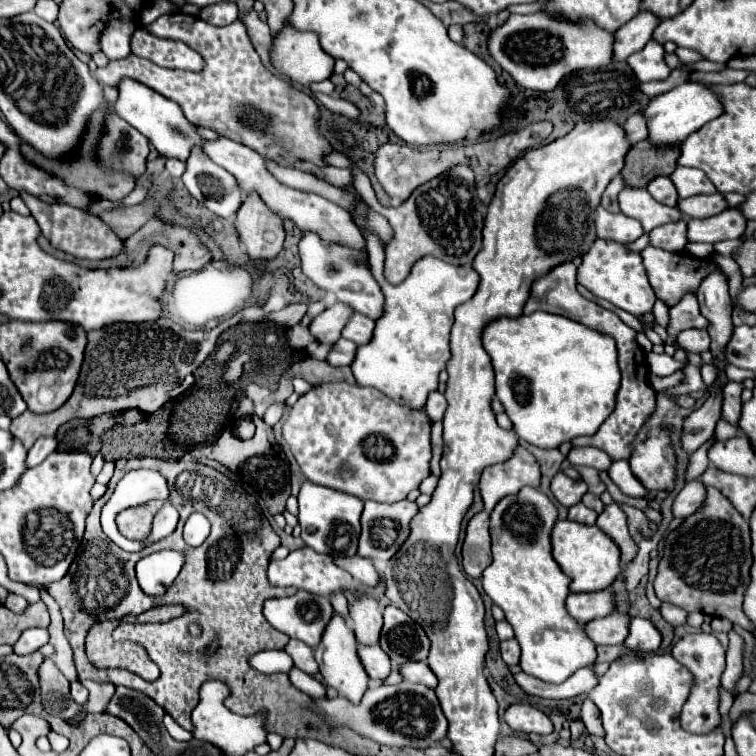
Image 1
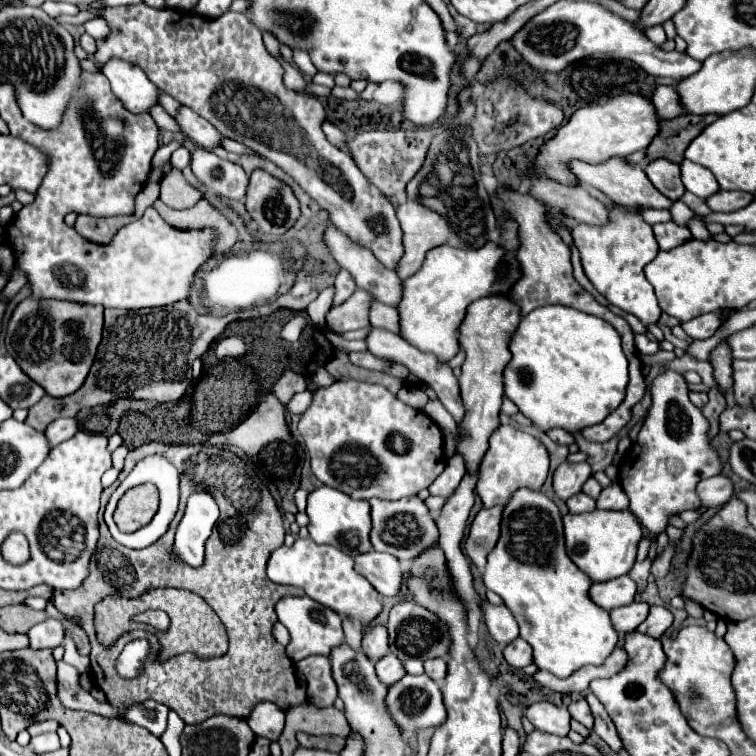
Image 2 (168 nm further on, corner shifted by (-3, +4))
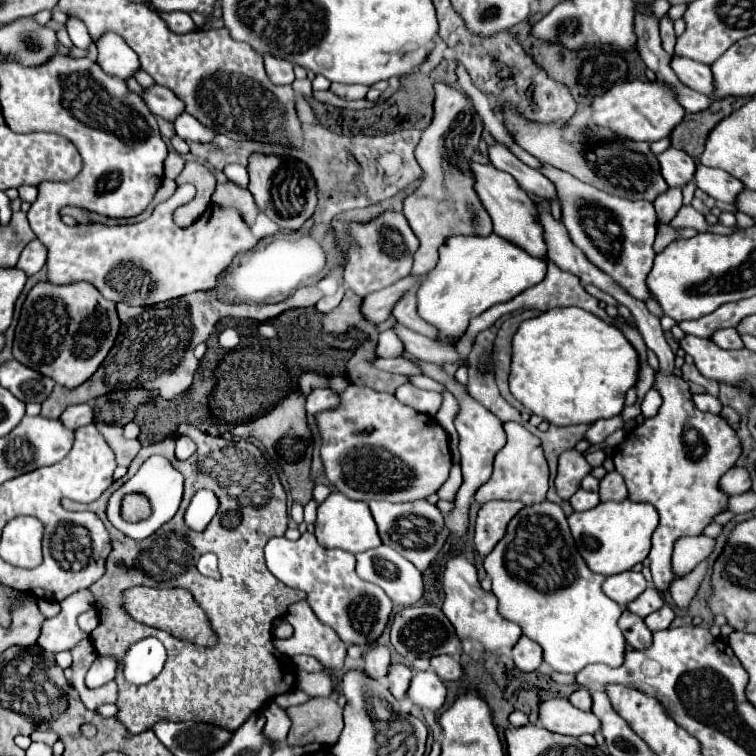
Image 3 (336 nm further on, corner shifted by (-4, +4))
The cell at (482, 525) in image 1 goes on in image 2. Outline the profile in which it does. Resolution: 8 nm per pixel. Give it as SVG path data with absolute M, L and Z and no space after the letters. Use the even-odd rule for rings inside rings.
M492 507L492 509L482 509L470 527L470 533L464 541L464 551L468 559L482 569L486 565L488 553L494 549L498 535L500 535L500 515L502 507Z

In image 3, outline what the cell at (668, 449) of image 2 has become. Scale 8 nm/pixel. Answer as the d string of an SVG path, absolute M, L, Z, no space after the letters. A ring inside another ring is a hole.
M537 203L537 211L539 211L541 227L545 231L543 235L547 243L547 259L551 259L559 269L577 275L583 285L597 285L601 291L609 293L617 303L625 305L631 311L647 347L659 359L661 371L657 373L655 389L661 393L663 405L659 407L659 413L655 417L645 419L615 447L613 461L615 461L615 469L625 479L629 497L633 501L653 503L653 507L659 513L659 527L653 533L653 547L651 547L649 559L651 559L651 573L653 573L655 587L665 593L669 591L671 581L677 579L671 567L671 553L673 553L675 541L685 535L701 535L703 529L711 525L713 519L727 509L729 495L719 489L719 479L741 457L743 453L741 439L721 415L699 411L693 405L689 385L681 377L675 377L671 373L675 369L675 355L663 335L659 317L649 313L643 301L631 297L605 271L595 267L583 255L583 251L571 241L565 225L553 219L551 211L543 209L539 203Z

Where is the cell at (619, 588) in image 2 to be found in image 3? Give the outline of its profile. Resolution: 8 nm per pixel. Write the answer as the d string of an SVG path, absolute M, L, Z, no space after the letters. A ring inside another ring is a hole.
M623 571L619 575L609 575L603 583L603 593L617 601L621 607L627 607L647 589L647 581L637 571Z

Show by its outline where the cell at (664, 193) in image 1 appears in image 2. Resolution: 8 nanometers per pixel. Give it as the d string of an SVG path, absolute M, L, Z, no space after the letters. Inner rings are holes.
M650 161L646 165L646 175L648 179L652 181L652 185L662 193L666 195L668 199L672 201L678 201L682 195L684 195L684 185L682 185L682 179L680 179L680 167L676 163L670 163L670 161Z

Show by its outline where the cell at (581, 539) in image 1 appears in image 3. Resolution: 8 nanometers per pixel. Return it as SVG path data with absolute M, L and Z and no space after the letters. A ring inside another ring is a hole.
M605 501L597 507L569 515L569 527L575 537L577 549L589 569L609 577L621 571L629 571L633 565L641 563L651 549L651 535L659 525L659 515L651 503L631 501Z

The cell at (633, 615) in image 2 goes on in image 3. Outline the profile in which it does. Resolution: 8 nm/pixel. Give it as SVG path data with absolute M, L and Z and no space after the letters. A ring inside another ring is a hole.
M645 589L635 601L631 601L627 605L627 609L637 613L639 617L647 617L649 613L653 613L653 611L657 611L661 607L663 607L663 599L661 599L657 589Z

